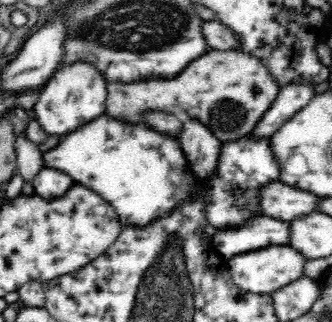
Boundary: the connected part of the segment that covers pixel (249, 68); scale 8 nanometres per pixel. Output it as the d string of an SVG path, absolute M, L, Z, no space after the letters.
M211 49L174 80L128 86L109 83L105 113L128 123L146 123L141 118L143 111L156 110L171 114L180 111L202 119L202 123L221 142L230 142L252 133L259 125L262 115L273 107L280 91L281 84L271 73L264 58L258 58L244 50Z

